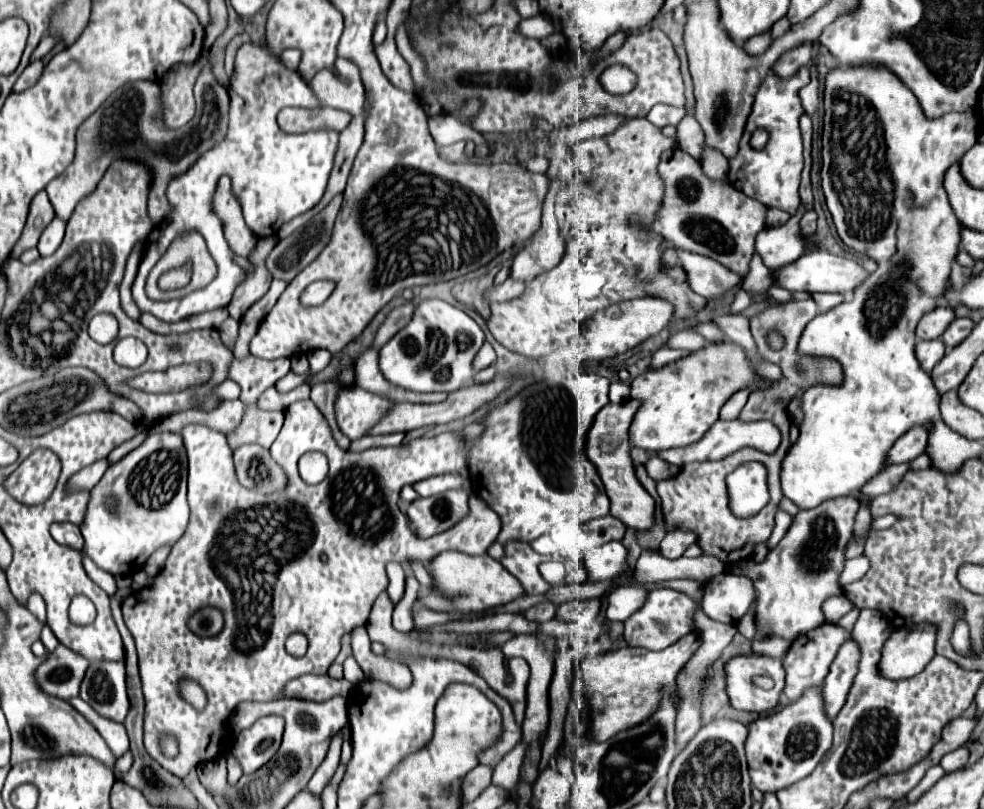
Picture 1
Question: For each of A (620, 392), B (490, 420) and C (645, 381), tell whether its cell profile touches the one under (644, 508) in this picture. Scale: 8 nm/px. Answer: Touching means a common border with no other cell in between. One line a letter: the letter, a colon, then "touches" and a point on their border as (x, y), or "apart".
A: touches (620, 401)
B: touches (593, 463)
C: touches (632, 419)

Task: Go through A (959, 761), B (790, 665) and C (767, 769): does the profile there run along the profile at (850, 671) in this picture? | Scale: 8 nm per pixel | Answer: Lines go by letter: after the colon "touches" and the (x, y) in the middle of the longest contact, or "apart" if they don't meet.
A: apart
B: touches (833, 659)
C: touches (825, 704)

